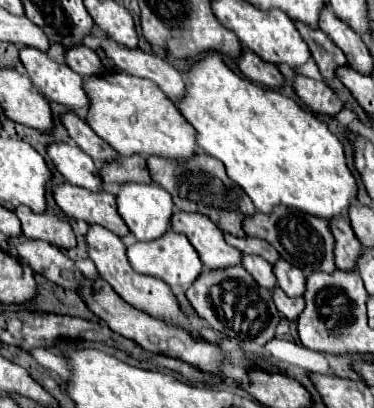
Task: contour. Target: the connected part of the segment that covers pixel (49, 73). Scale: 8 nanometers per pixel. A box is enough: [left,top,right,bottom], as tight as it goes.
[19,46,89,108]

